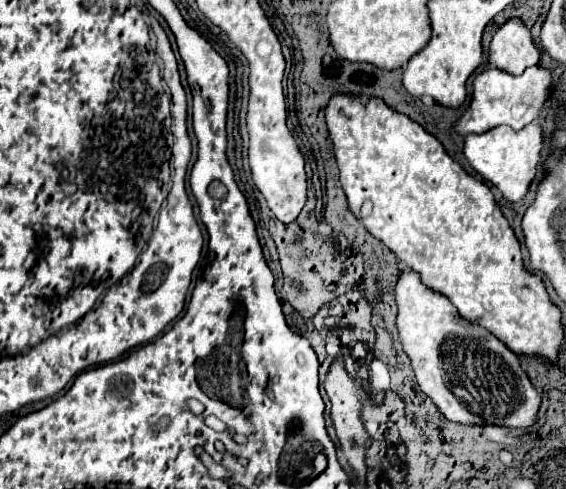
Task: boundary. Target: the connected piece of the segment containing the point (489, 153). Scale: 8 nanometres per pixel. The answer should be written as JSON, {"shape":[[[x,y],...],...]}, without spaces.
{"shape":[[[531,122],[523,130],[511,130],[511,126],[497,126],[485,134],[465,136],[463,154],[469,164],[491,184],[495,184],[509,202],[519,202],[537,172],[541,170],[541,148],[543,148],[543,130],[537,122]]]}

